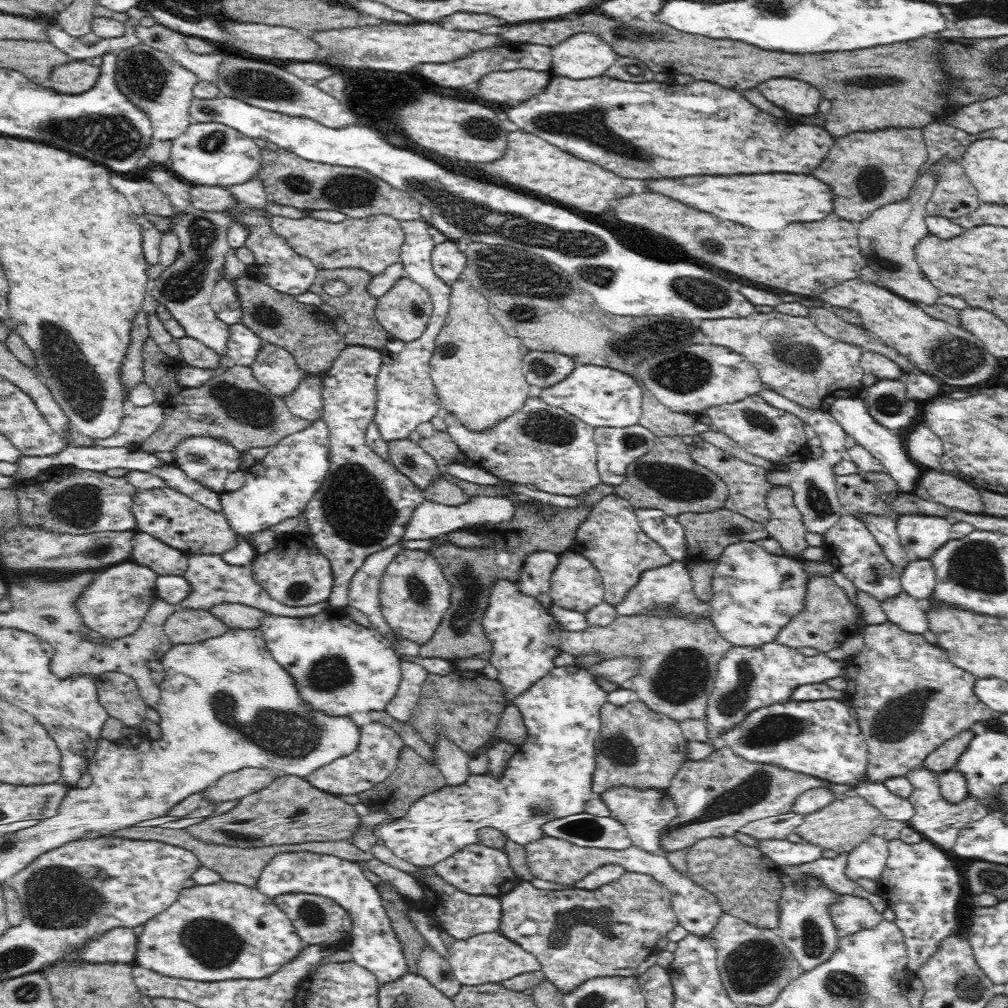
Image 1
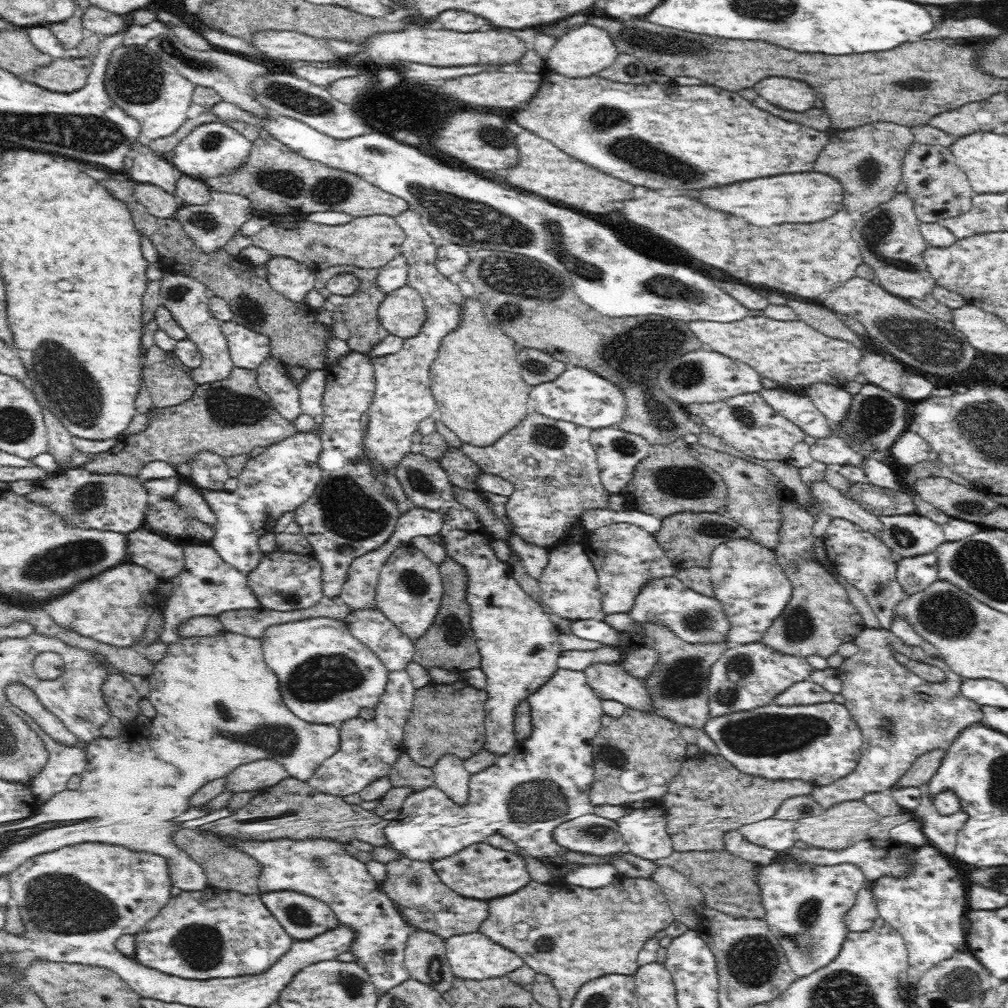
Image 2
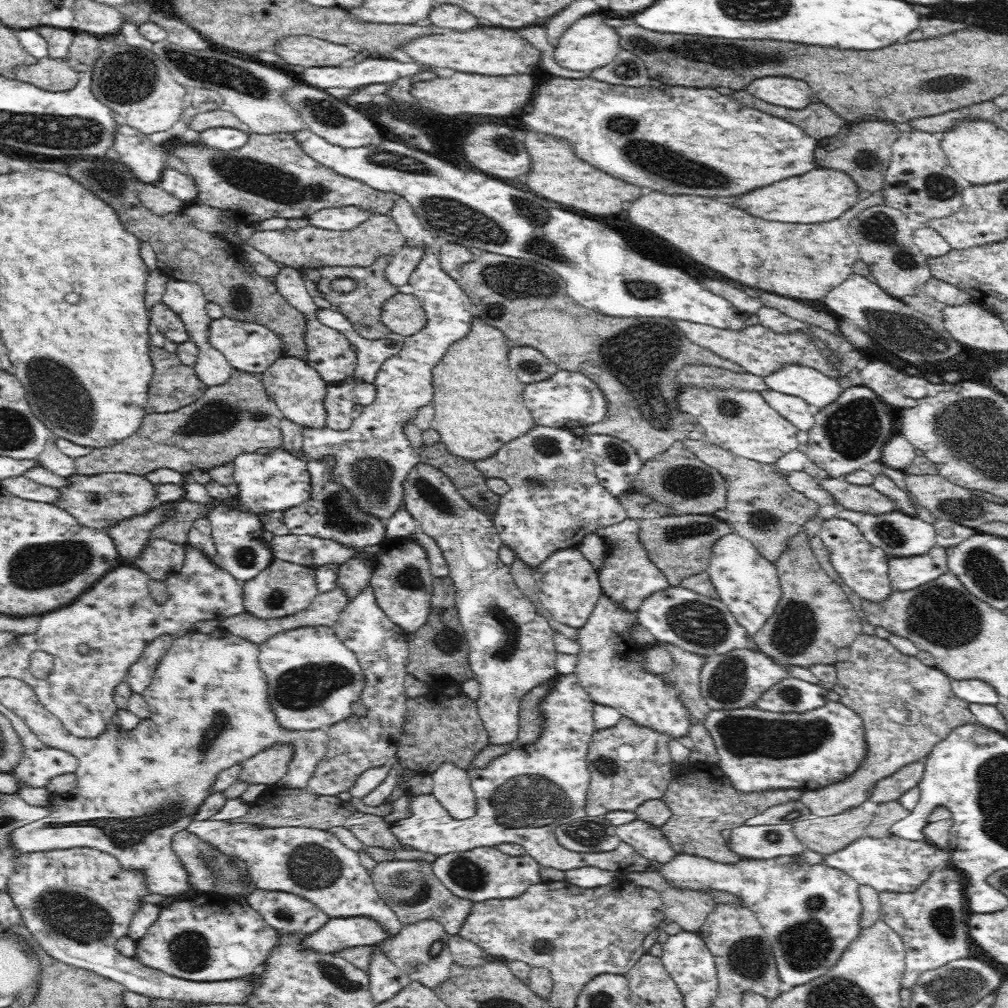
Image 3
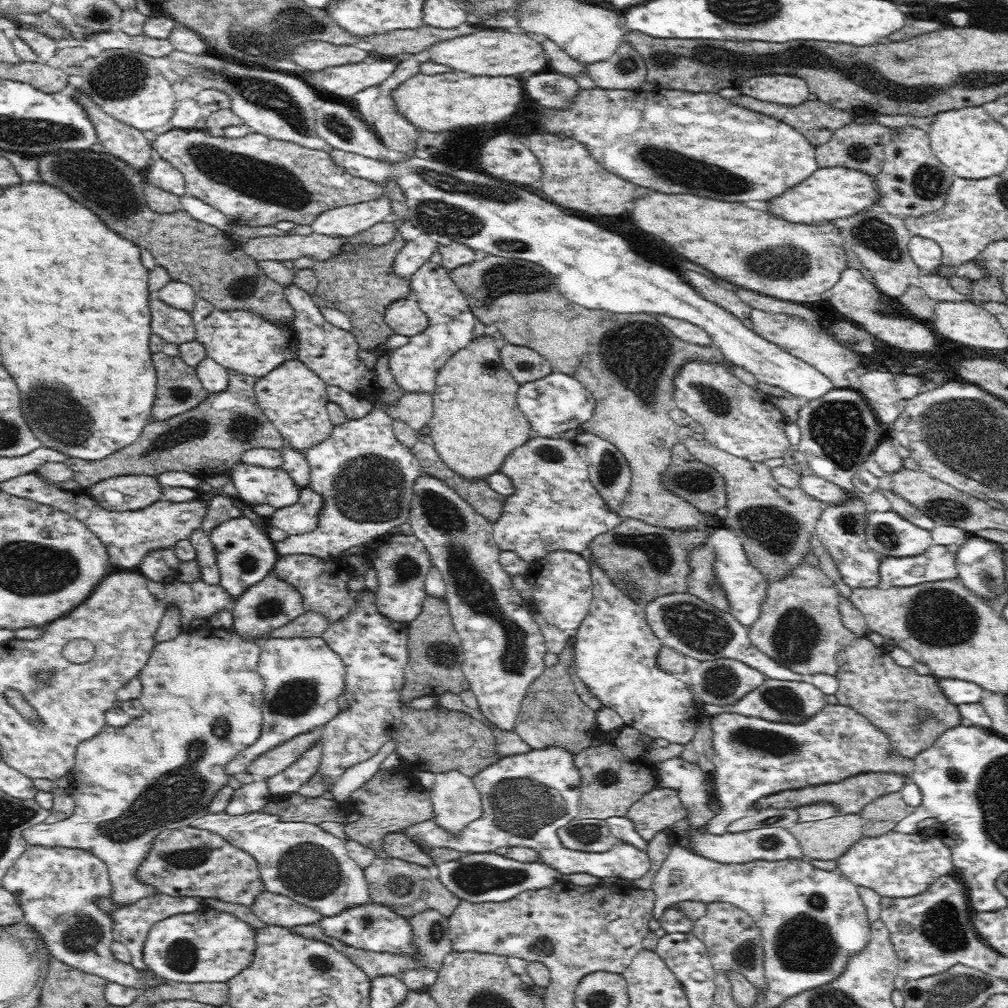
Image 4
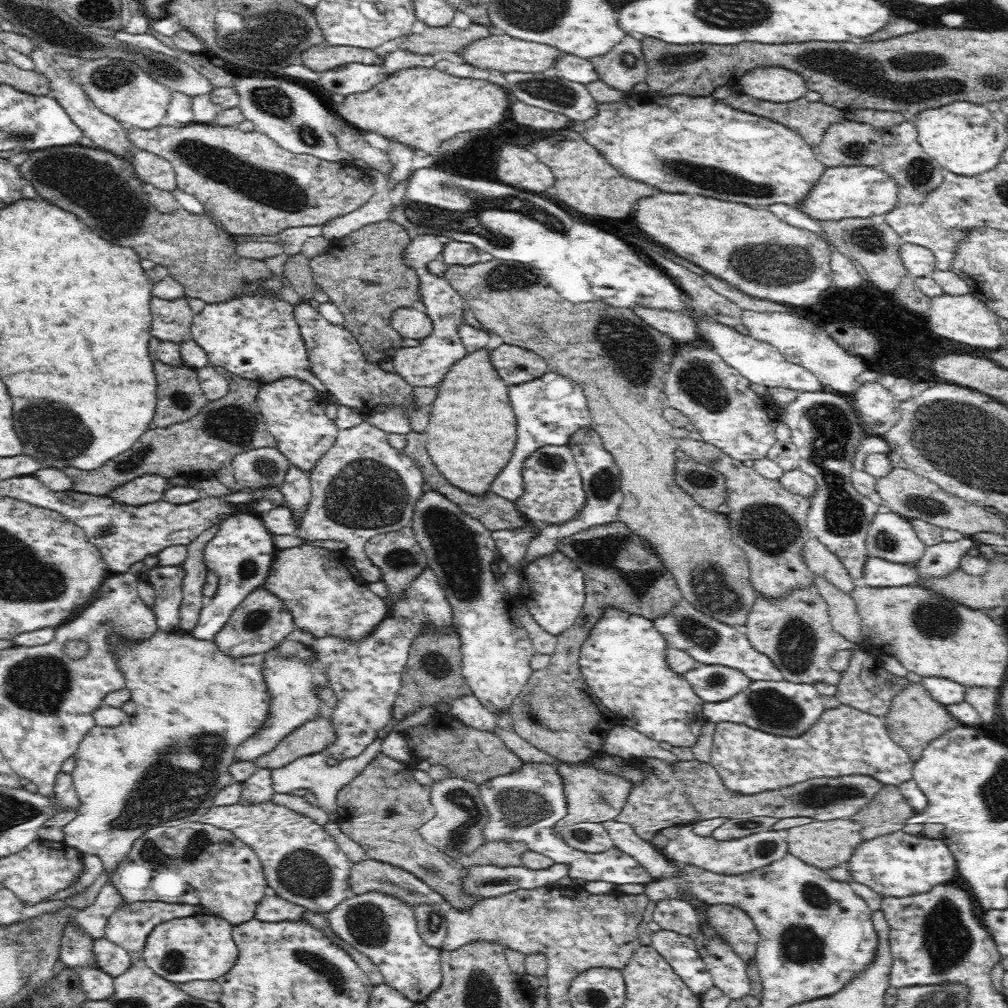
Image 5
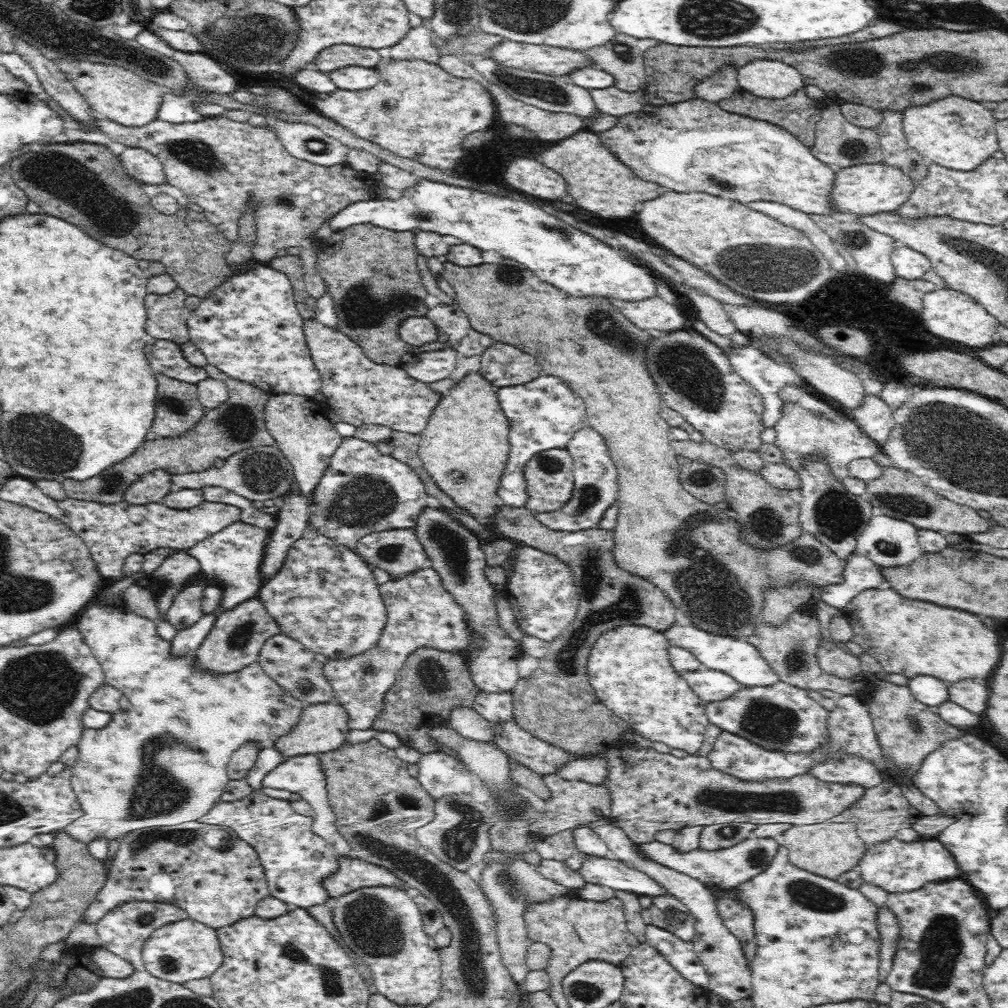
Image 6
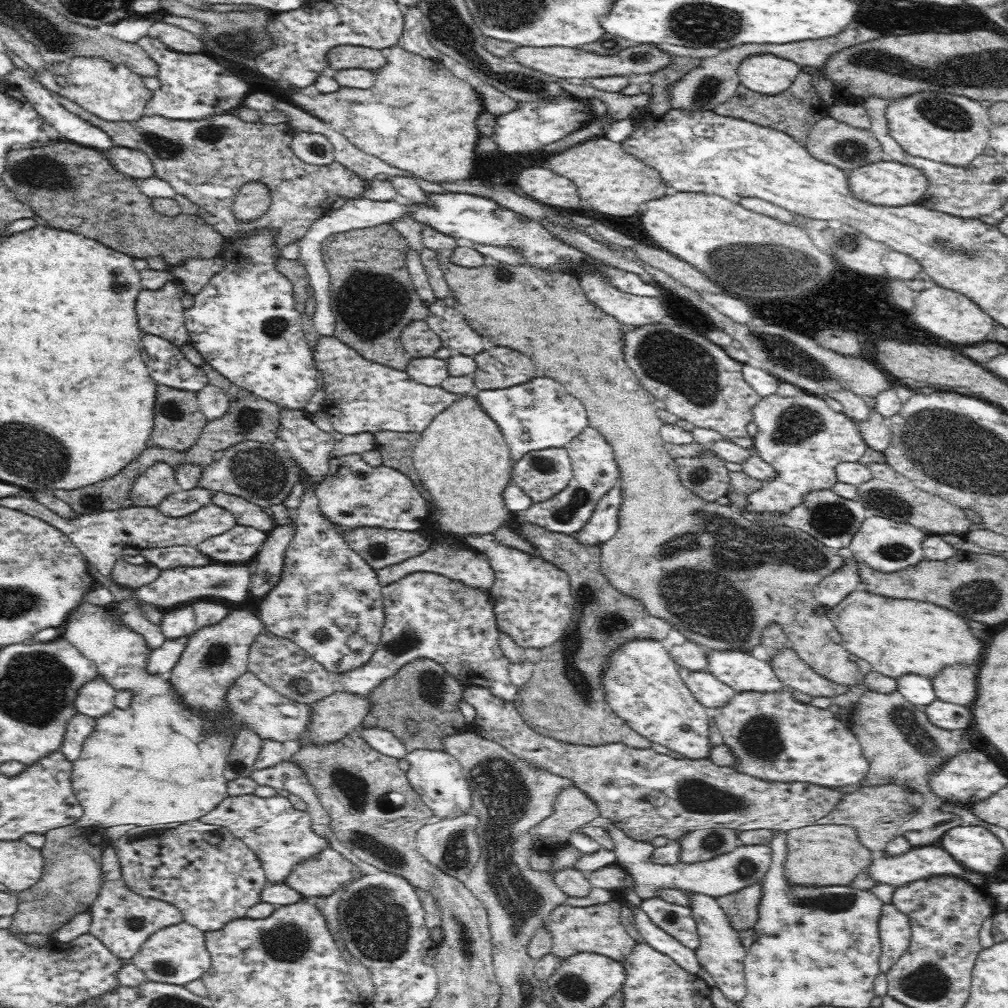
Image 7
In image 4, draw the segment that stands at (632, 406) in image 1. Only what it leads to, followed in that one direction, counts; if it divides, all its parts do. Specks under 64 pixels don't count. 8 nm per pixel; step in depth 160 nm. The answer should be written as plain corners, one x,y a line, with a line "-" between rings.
552,372
544,378
521,384
517,390
517,406
528,418
532,436
556,438
556,433
581,429
595,411
595,399
591,392
573,376
563,372

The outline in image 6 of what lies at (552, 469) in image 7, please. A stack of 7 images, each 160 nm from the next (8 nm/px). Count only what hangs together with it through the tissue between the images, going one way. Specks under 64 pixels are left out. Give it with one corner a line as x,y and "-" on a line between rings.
548,450
535,454
524,467
528,500
524,508
530,512
556,512
564,508
573,493
573,458
569,450

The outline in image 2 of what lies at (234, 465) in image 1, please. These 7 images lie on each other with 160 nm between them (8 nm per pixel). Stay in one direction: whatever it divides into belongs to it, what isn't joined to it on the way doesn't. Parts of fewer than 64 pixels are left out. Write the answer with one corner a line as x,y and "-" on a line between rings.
196,452
192,461
188,463
189,479
200,489
224,491
224,484
230,477
224,459
224,456
216,455
215,452

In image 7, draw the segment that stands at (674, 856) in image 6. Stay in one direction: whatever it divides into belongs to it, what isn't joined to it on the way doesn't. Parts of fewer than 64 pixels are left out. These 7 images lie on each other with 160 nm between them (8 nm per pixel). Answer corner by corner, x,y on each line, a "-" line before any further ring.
608,823
604,827
612,836
617,863
633,876
636,883
634,891
642,900
656,897
656,892
660,888
699,892
700,895
720,898
758,883
771,866
772,849
768,844
744,844
726,854
720,854
720,856
714,856
714,858
702,862
683,863
680,861
676,864
656,864
652,860
656,847
652,843
632,840
625,835
623,830
616,828
612,823

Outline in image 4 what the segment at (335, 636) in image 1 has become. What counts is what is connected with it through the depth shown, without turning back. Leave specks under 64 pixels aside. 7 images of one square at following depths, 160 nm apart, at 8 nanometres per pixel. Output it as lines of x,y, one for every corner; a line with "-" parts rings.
292,636
292,638
268,638
260,642
261,654
257,664
257,671
264,681
265,699
262,705
263,725
261,735
254,744
242,749
223,770
227,776
244,773
247,765
261,754
276,748
279,744
290,740
300,733
309,733
321,729
328,724
340,711
338,698
343,696
345,689
346,667
340,655
333,652
328,643
321,636
304,638

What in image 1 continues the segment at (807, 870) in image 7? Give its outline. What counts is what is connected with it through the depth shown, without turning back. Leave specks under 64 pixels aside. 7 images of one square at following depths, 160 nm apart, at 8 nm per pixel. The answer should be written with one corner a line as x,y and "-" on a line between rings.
847,797
834,799
830,804
810,812
803,816
803,822
796,827
794,832
810,844
821,846
823,849
835,850
837,853
850,852
856,845
864,842
870,835
872,829
882,820
883,814
863,797

